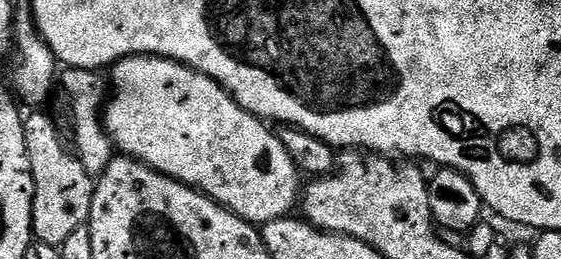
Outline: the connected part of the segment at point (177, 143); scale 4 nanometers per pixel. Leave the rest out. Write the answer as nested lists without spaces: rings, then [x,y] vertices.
[[[135,54],[132,58],[122,58],[120,62],[112,67],[113,82],[111,78],[111,93],[108,95],[103,121],[105,131],[109,133],[109,141],[114,147],[117,146],[122,155],[126,158],[133,158],[137,162],[141,162],[144,166],[149,166],[152,170],[157,170],[160,174],[166,174],[168,178],[174,178],[177,182],[181,182],[184,186],[190,186],[192,190],[198,190],[201,194],[206,194],[208,198],[225,209],[230,210],[233,214],[238,214],[245,222],[254,224],[264,224],[266,222],[274,222],[276,218],[284,218],[290,213],[289,210],[298,205],[299,191],[302,189],[303,182],[299,177],[297,165],[291,160],[291,156],[287,156],[287,148],[283,148],[283,144],[277,138],[276,133],[262,119],[248,114],[234,98],[230,98],[229,94],[215,80],[211,80],[207,75],[201,74],[197,70],[193,70],[189,66],[184,66],[181,62],[176,62],[170,58],[154,58],[152,54]]]

